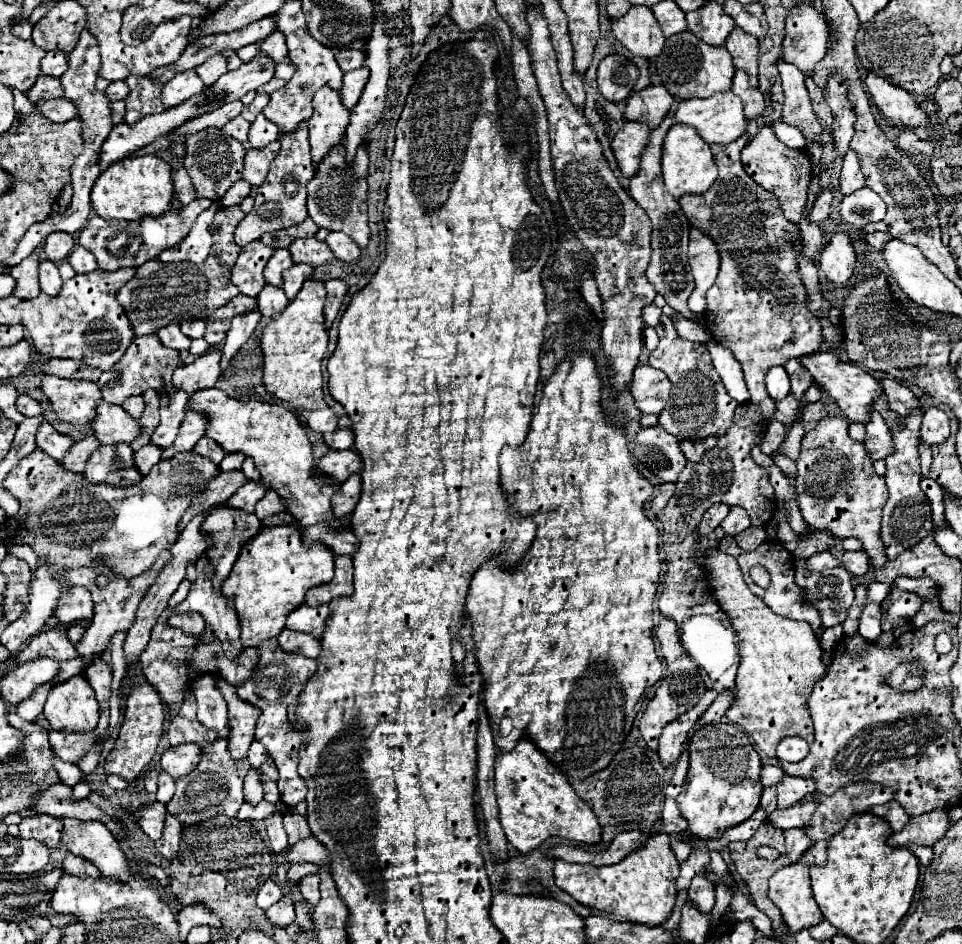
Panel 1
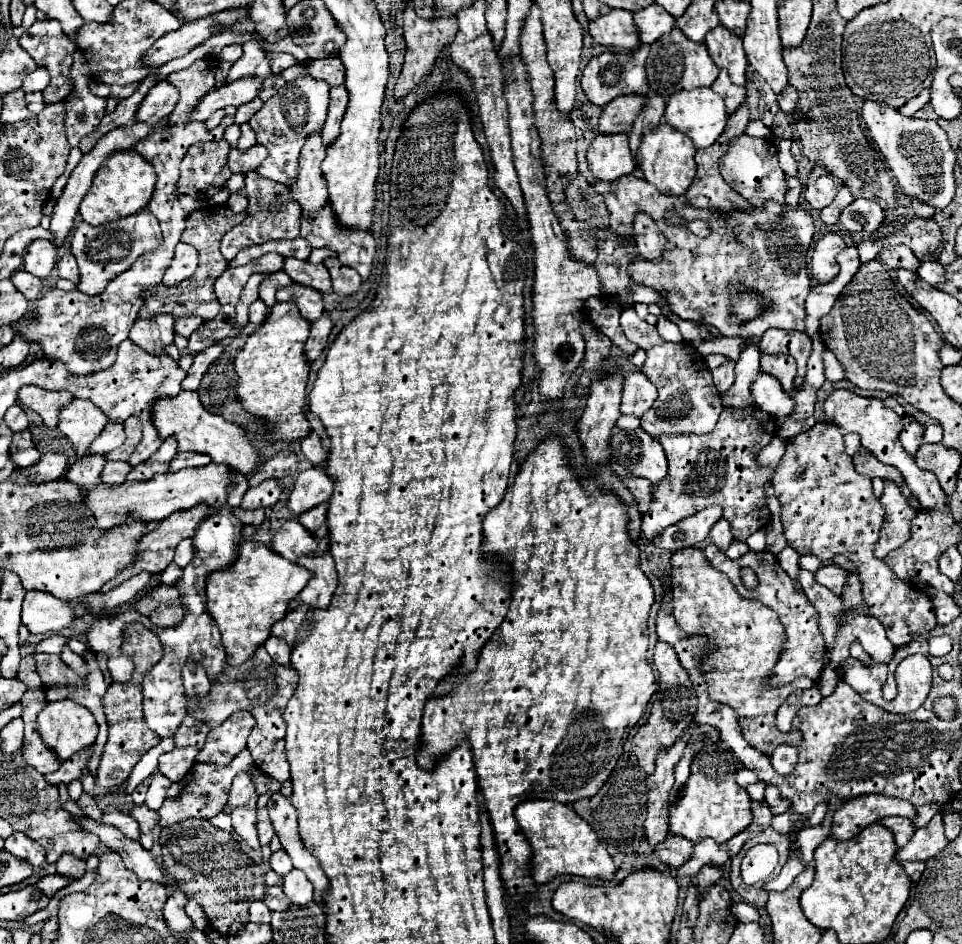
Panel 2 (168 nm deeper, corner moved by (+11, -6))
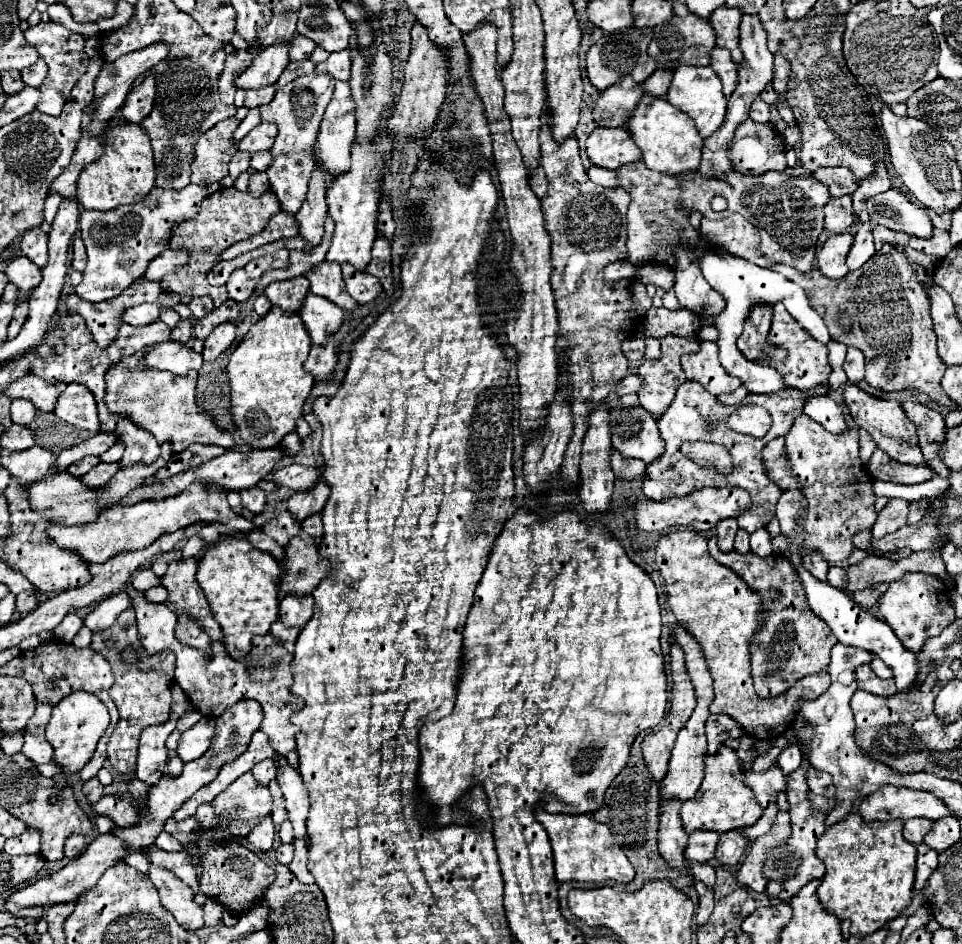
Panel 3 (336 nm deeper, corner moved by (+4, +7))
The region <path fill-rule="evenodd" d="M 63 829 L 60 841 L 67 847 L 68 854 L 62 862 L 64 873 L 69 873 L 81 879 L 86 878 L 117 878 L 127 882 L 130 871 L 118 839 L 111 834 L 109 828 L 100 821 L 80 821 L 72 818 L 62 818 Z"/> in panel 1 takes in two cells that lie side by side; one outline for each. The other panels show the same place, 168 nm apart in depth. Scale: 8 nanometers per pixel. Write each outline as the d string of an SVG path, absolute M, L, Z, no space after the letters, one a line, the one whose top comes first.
M62 818L60 841L68 853L91 861L103 878L117 878L127 882L130 871L118 839L100 821L80 821Z
M68 853L62 862L62 867L64 873L69 873L79 877L81 879L86 878L98 878L100 876L100 871L87 859L80 858L77 855Z

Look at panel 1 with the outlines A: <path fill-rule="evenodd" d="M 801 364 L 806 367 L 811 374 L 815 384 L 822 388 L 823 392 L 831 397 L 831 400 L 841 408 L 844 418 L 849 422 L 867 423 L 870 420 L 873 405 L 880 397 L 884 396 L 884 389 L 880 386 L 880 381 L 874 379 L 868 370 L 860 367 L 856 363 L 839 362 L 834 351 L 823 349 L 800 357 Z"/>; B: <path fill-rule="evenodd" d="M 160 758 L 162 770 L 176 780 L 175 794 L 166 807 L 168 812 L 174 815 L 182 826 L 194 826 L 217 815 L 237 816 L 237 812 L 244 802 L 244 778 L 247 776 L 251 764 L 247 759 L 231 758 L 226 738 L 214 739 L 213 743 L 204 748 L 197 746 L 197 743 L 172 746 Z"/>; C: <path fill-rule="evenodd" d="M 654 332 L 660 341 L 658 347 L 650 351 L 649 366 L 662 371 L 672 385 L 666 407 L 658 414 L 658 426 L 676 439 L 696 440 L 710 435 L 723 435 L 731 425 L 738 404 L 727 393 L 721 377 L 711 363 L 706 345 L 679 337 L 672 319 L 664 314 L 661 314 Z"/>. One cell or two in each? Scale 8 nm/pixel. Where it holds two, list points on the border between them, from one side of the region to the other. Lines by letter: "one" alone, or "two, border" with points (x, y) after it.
A: one
B: two, border (202, 748), (198, 763), (189, 772), (176, 780)
C: one

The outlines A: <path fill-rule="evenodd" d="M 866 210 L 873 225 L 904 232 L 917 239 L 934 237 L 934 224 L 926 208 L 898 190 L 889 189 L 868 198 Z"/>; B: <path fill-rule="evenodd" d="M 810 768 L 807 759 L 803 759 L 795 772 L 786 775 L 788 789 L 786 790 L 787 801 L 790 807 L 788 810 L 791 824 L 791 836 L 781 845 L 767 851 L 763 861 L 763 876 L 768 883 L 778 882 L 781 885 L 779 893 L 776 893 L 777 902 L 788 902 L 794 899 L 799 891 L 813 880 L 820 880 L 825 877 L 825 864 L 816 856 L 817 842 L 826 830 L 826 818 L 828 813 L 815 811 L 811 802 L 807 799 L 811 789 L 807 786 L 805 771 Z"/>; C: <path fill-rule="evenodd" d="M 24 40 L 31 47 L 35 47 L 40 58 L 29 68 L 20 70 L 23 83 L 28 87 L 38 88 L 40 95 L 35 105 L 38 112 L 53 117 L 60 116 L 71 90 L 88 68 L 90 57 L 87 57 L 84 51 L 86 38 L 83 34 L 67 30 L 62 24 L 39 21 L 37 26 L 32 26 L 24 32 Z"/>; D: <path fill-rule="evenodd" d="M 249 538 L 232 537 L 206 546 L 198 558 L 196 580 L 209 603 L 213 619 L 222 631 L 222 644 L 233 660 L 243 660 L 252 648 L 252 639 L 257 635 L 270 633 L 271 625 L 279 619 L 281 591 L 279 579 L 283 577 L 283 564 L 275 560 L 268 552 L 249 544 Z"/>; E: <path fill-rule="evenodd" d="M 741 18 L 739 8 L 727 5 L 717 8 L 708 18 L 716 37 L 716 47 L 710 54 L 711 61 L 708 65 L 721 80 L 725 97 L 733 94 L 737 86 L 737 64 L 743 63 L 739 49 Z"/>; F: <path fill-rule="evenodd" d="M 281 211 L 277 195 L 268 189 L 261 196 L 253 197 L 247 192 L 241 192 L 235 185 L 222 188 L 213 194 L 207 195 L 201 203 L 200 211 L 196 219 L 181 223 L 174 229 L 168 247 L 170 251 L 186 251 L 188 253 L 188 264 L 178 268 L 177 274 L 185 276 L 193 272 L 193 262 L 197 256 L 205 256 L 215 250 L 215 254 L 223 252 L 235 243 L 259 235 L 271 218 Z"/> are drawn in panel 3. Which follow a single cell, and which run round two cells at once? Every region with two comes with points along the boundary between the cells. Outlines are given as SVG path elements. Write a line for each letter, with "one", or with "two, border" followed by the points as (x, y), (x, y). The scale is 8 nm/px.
A: one
B: one
C: two, border (40, 56), (47, 70), (38, 87)
D: one
E: two, border (716, 47), (723, 47), (736, 64)
F: one

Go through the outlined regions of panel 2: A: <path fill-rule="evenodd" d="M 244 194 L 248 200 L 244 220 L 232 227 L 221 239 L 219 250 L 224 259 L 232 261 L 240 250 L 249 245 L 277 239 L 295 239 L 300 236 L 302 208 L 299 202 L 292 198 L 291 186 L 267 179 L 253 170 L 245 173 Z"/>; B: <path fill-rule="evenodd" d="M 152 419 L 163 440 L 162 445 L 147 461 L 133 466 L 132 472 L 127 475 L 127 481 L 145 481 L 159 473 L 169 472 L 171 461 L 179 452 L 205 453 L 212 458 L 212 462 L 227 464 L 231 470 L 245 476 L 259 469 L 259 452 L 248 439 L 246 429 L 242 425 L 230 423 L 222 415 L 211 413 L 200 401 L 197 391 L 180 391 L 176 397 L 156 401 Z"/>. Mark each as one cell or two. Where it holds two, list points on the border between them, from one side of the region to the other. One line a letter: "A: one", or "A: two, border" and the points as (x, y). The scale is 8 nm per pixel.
A: one
B: two, border (163, 440), (172, 434), (176, 439), (176, 450), (178, 452)

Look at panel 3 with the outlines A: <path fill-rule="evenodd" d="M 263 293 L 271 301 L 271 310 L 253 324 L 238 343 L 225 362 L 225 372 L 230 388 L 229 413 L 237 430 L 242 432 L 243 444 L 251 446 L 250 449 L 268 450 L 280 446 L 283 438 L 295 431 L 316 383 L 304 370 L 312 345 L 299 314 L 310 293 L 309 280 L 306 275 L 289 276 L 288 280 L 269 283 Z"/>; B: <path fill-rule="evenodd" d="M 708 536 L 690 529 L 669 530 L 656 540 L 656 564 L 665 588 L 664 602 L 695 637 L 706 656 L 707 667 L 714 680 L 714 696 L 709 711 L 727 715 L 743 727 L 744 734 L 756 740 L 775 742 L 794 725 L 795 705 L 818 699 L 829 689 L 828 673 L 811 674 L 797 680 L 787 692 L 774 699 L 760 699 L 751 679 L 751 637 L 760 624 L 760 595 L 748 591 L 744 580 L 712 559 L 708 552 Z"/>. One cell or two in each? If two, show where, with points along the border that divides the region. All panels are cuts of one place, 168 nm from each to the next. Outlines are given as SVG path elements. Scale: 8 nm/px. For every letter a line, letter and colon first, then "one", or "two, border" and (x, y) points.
A: two, border (272, 306), (278, 306), (289, 314), (298, 314)
B: one

